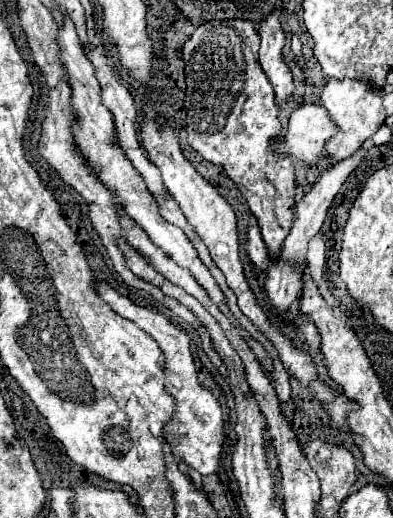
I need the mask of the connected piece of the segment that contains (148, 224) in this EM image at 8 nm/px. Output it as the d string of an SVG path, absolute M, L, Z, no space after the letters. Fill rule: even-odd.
M69 18L65 20L65 24L63 24L61 32L59 32L59 46L61 46L61 50L63 50L63 62L65 62L65 66L69 68L67 74L69 74L69 82L71 82L73 94L75 94L75 112L77 112L77 116L79 116L79 124L75 126L75 140L77 140L77 144L79 144L81 152L85 154L87 162L91 162L91 166L93 166L95 170L99 170L97 174L99 174L99 178L103 180L103 184L111 186L111 190L115 190L115 192L123 198L125 212L127 212L135 222L139 222L139 226L147 232L147 236L151 238L151 242L153 242L155 246L159 246L173 262L177 262L181 268L189 270L189 272L195 276L195 280L205 288L205 292L209 294L209 298L221 308L221 312L223 312L223 314L229 318L229 322L239 330L239 334L243 334L245 342L249 344L249 348L253 350L253 354L255 354L257 360L261 362L263 370L265 370L265 372L271 372L271 370L273 370L273 368L271 368L271 366L273 366L273 360L269 358L269 354L265 352L265 348L237 322L235 316L231 316L231 310L229 310L229 306L227 306L227 298L223 296L223 290L219 288L217 280L211 276L211 272L207 270L207 266L201 262L201 258L199 258L193 242L187 238L187 234L185 234L181 228L177 228L177 226L169 224L167 220L163 220L163 216L159 214L159 206L157 206L153 194L151 194L151 192L147 190L147 186L145 186L143 176L135 170L135 166L133 166L131 160L125 156L123 148L119 146L117 130L115 130L115 122L113 122L113 114L111 114L111 112L103 106L103 102L101 102L101 86L99 86L99 82L95 80L95 68L91 66L91 62L89 62L89 58L87 58L87 54L85 54L85 50L83 50L83 44L81 44L77 32L75 32L75 26L73 26L73 22L71 22Z

